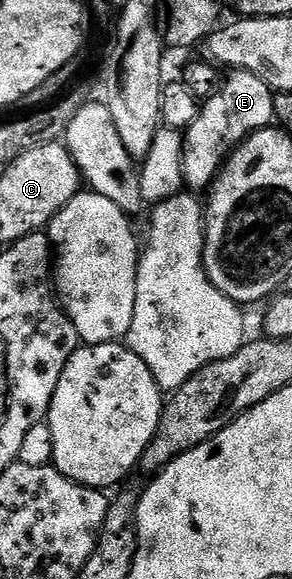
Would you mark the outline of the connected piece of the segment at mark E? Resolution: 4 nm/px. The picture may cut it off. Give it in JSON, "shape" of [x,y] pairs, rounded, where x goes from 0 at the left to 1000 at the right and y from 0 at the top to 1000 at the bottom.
{"shape":[[[795,123],[764,138],[750,157],[695,173],[685,199],[627,228],[627,321],[658,333],[709,332],[784,268],[873,226],[935,218],[942,206],[945,164],[911,140],[853,123]]]}

